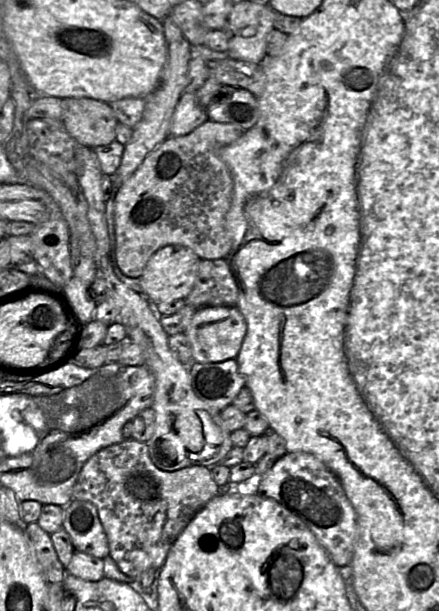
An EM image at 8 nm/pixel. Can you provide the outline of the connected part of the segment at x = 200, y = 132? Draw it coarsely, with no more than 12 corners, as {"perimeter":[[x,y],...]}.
{"perimeter":[[238,125],[168,136],[119,185],[116,259],[227,258]]}

